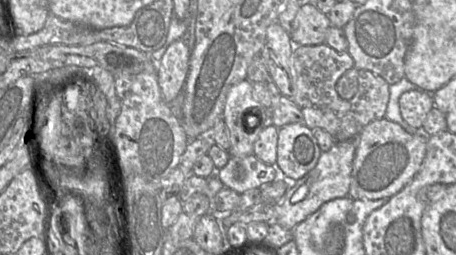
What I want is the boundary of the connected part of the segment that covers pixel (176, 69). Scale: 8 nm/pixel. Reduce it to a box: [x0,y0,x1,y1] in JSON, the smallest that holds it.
[157,40,191,103]

